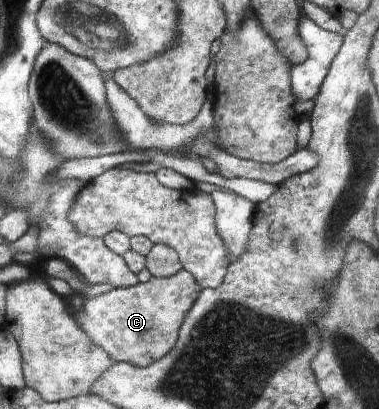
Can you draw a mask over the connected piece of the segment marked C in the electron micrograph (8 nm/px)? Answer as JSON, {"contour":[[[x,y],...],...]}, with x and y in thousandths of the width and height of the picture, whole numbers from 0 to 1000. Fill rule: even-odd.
{"contour":[[[485,658],[451,675],[406,677],[335,704],[301,704],[285,716],[224,733],[219,765],[193,763],[193,778],[237,824],[269,846],[298,885],[332,885],[385,897],[417,885],[470,836],[475,804],[501,756],[512,751],[533,702]]]}

